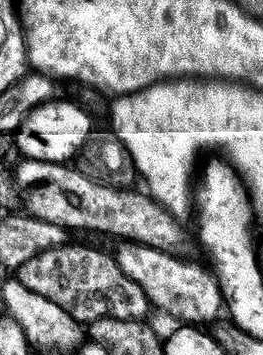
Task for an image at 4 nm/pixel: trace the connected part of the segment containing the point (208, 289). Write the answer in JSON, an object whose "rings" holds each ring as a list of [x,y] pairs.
{"rings":[[[123,242],[116,253],[116,260],[124,275],[146,291],[151,308],[167,311],[182,319],[186,325],[211,324],[224,311],[224,296],[218,280],[213,274],[206,274],[200,268],[185,263],[182,257],[165,255],[163,251],[153,251],[151,247],[140,247]]]}

